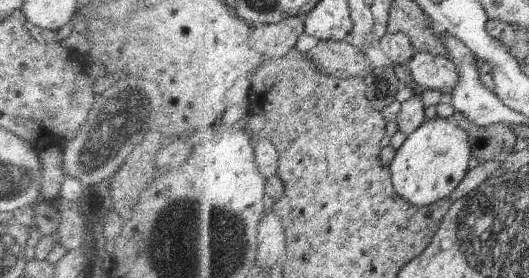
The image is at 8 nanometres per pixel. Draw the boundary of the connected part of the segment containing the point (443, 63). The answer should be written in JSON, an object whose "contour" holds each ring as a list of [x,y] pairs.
{"contour":[[[417,52],[411,67],[414,80],[426,89],[451,93],[459,81],[458,69],[448,57]]]}

